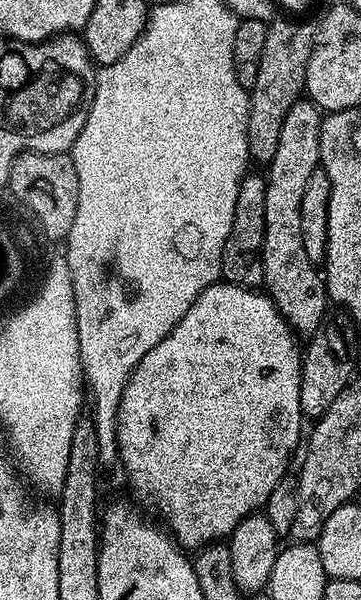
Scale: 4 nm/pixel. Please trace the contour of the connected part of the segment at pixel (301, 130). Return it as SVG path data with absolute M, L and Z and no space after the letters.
M300 98L288 110L284 126L280 126L280 142L276 158L268 165L264 194L264 292L277 306L278 313L299 337L309 338L322 327L326 316L326 281L323 273L312 263L301 238L301 203L308 178L320 168L320 130L324 116L309 98Z

